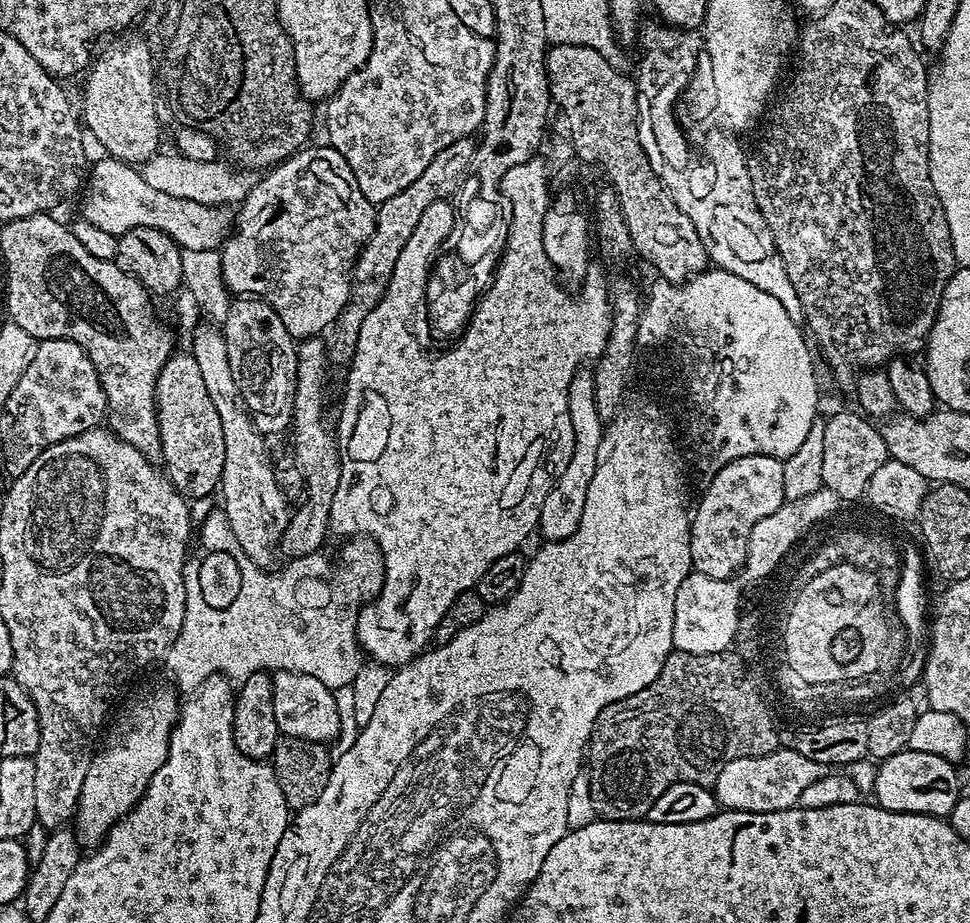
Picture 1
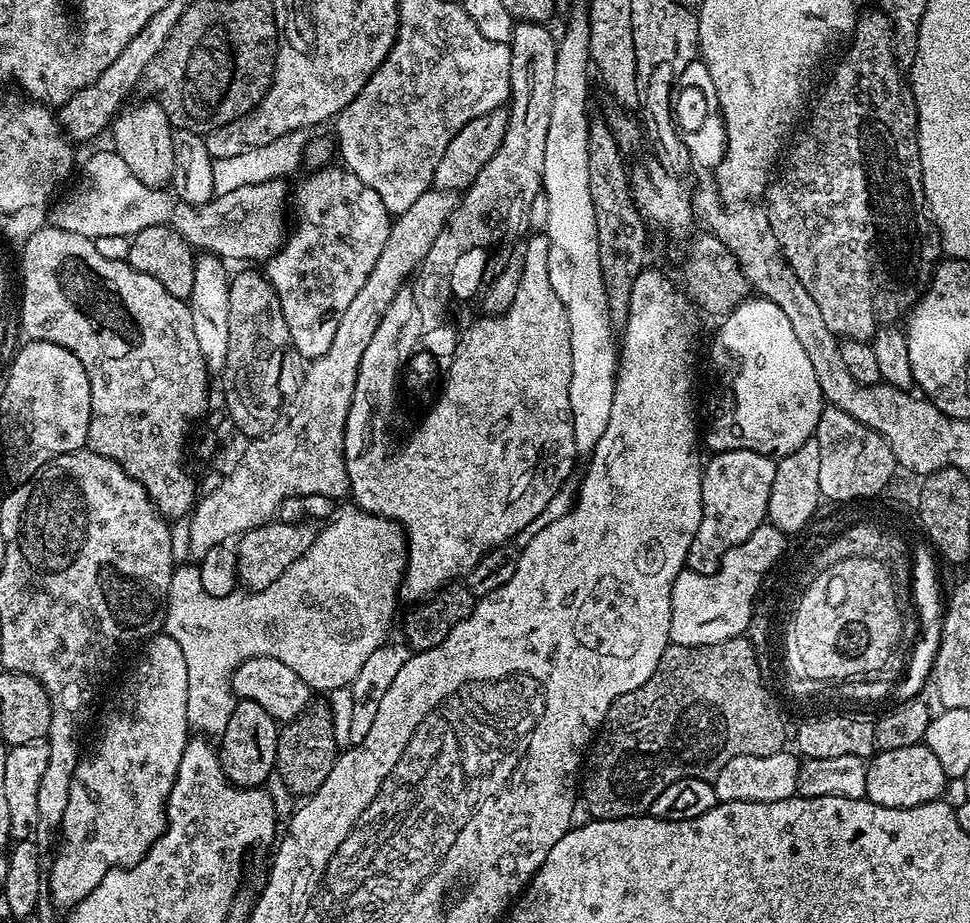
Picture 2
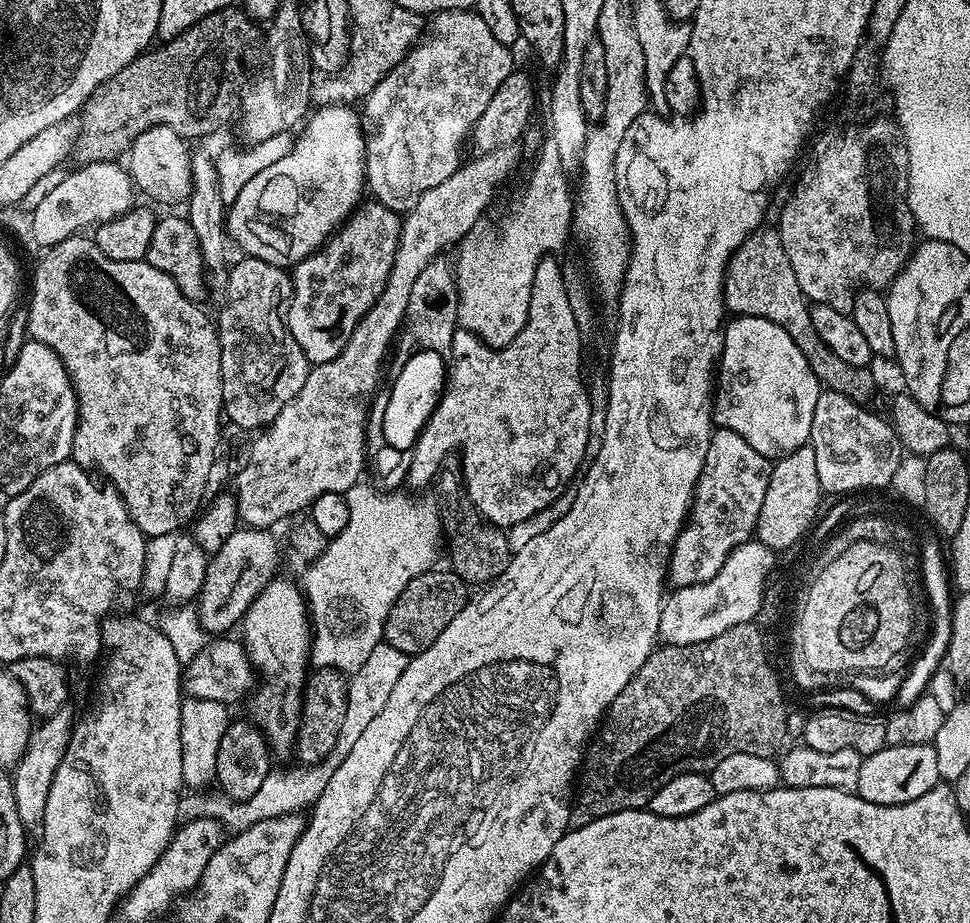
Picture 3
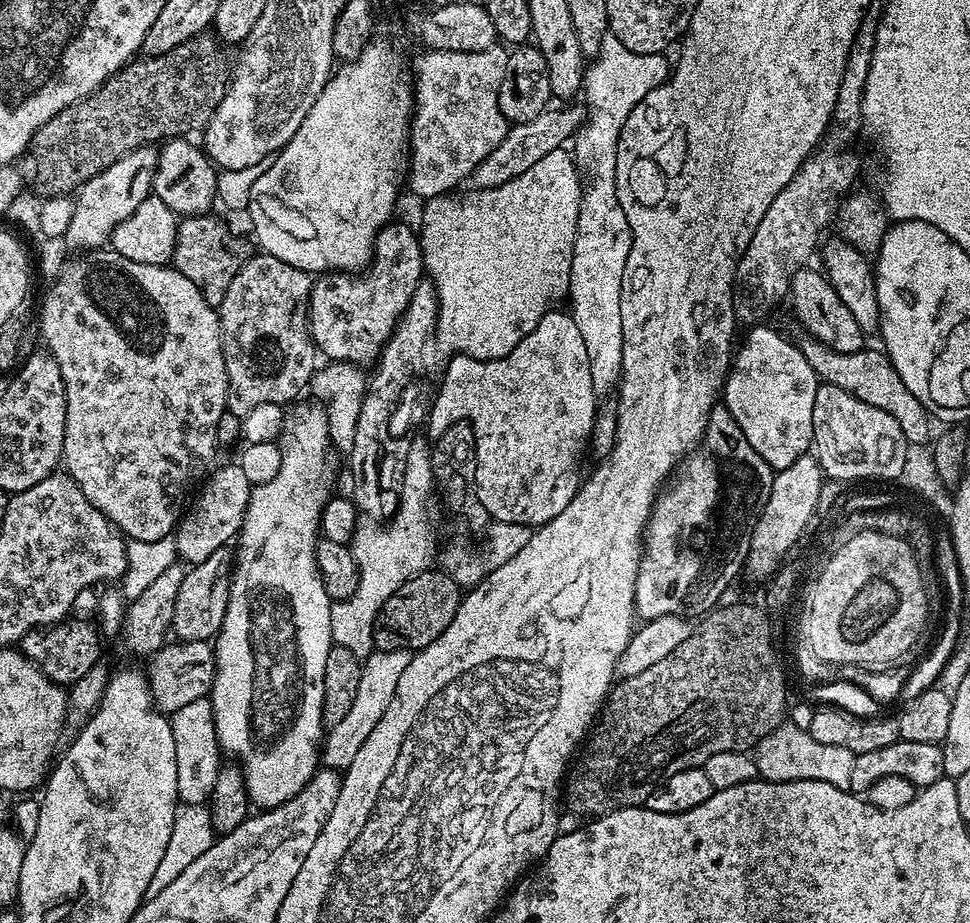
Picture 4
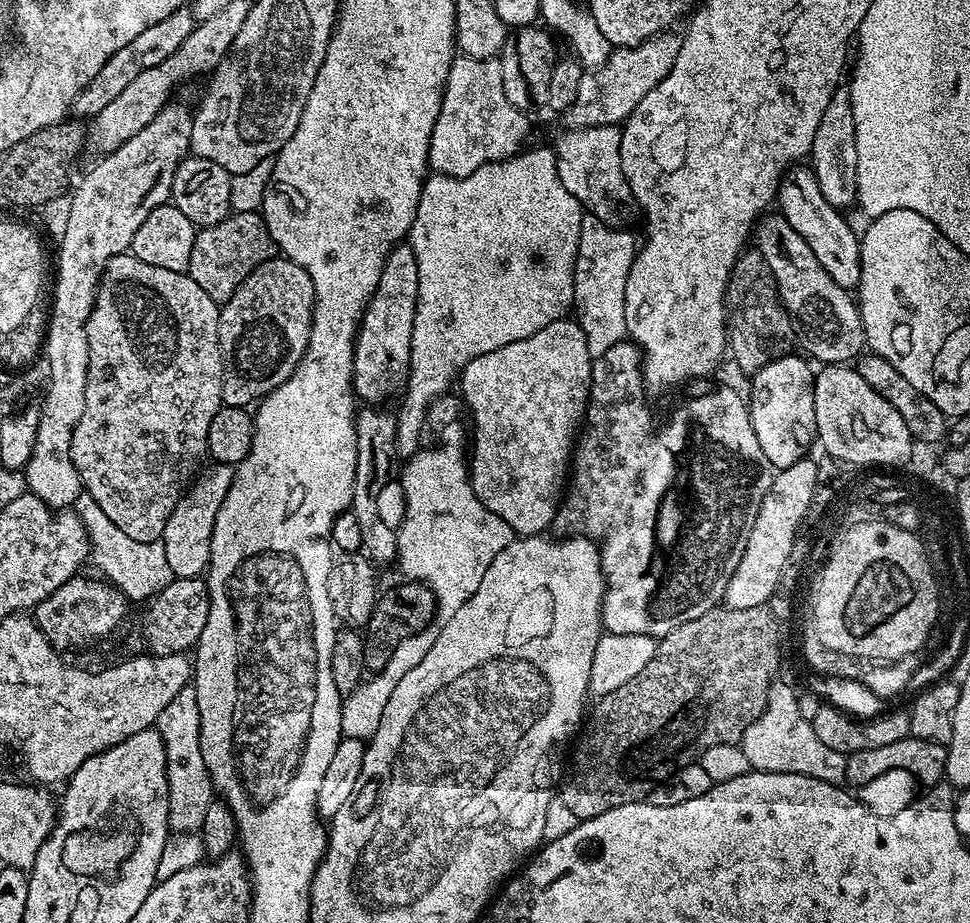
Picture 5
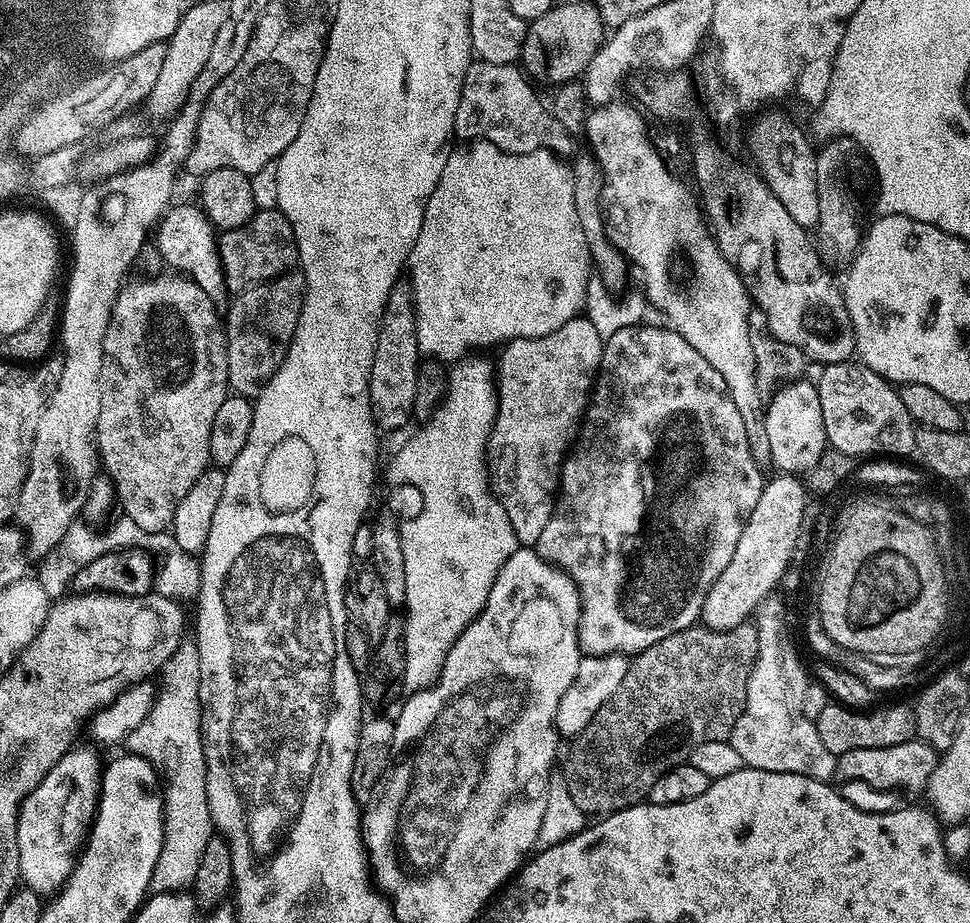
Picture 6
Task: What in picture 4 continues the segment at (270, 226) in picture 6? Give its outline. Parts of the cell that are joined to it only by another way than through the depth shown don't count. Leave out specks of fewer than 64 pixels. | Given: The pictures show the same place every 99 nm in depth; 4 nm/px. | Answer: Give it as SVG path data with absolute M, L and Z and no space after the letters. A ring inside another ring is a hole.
M212 214L186 216L177 223L171 263L179 272L186 274L194 286L198 286L211 308L219 309L226 290L230 290L230 282L234 282L238 270L248 259L250 249L238 237L232 236L231 230L222 221L214 217Z

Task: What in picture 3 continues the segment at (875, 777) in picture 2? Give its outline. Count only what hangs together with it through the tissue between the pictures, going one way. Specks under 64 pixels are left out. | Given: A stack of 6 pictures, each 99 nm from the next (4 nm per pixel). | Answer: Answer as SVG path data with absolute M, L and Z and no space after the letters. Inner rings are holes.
M889 744L882 750L861 759L858 770L858 786L855 793L866 802L874 802L875 804L905 804L914 798L922 798L922 794L926 794L935 784L939 783L941 783L941 779L938 774L938 754L932 744L923 744L922 746Z

